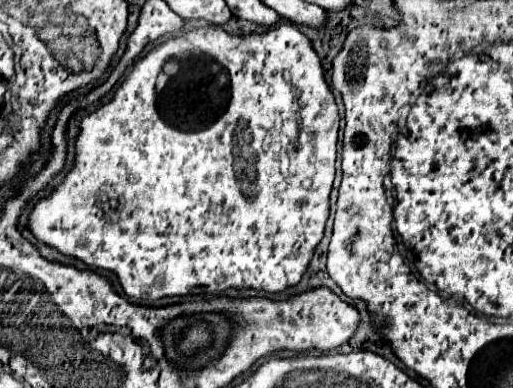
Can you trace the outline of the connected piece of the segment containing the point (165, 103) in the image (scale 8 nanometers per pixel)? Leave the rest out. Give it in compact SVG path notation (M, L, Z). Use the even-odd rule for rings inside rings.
M216 25L188 31L178 39L168 39L148 55L136 59L114 99L102 105L96 113L90 113L82 119L82 131L76 143L76 167L66 175L66 179L54 189L50 197L36 203L28 227L40 241L64 255L78 257L89 268L114 271L124 293L134 299L186 295L194 287L208 287L210 293L224 291L228 287L252 287L270 293L282 291L302 279L306 265L322 239L328 219L330 189L336 171L334 163L338 123L338 107L334 103L330 87L324 81L320 59L312 49L308 37L304 37L296 25L278 25L264 35L248 37L230 35Z

